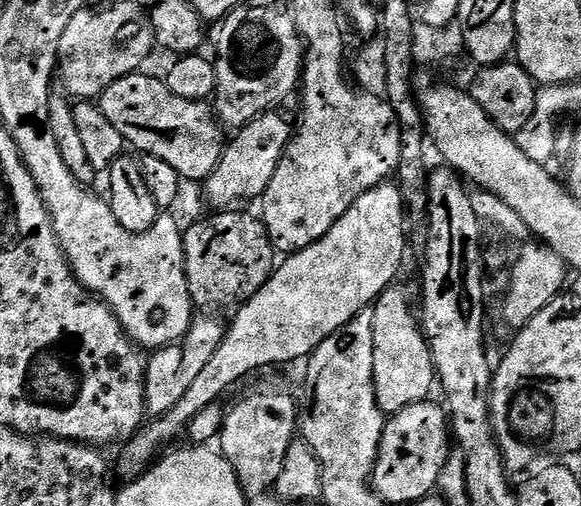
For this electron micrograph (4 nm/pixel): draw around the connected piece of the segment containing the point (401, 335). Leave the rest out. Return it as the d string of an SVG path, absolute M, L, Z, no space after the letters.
M398 288L384 292L373 307L373 380L375 381L375 400L384 415L390 416L409 408L418 402L428 401L432 397L431 385L436 385L435 362L431 358L431 350L427 340L417 323L417 318L411 315L411 306L407 303L407 294Z

